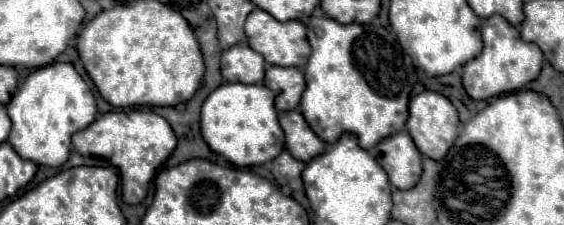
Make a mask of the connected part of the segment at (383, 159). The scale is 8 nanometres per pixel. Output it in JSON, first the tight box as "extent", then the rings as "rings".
{"extent":[374,130,422,190],"rings":[[[404,130],[384,138],[374,148],[374,156],[398,190],[412,188],[422,174],[422,156]]]}

